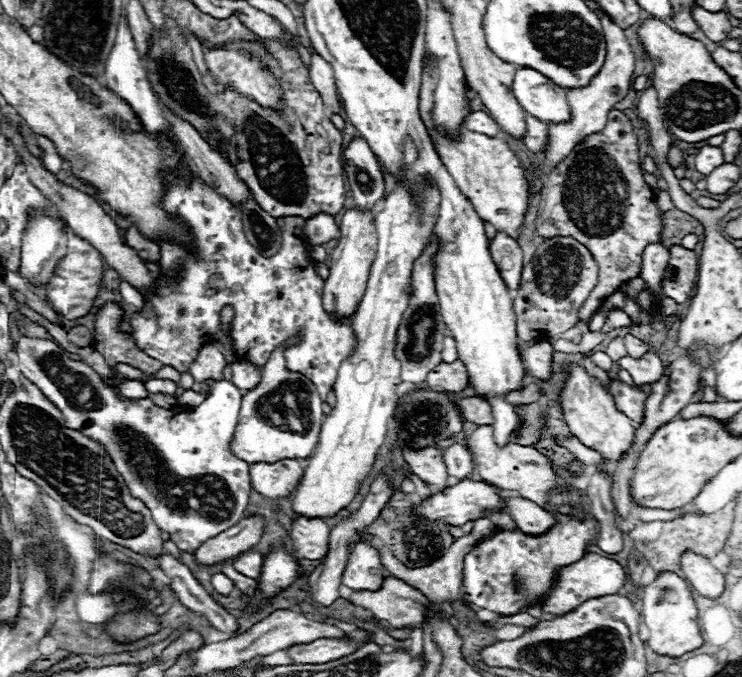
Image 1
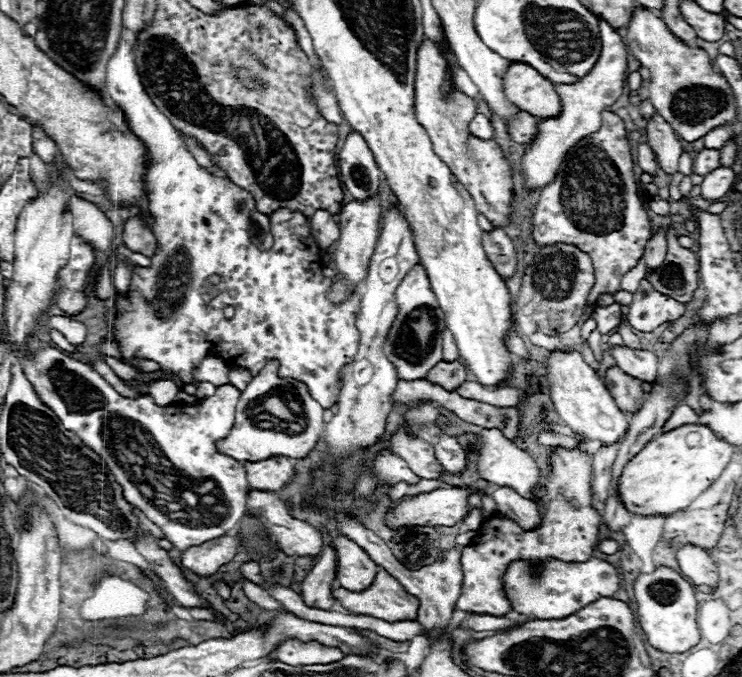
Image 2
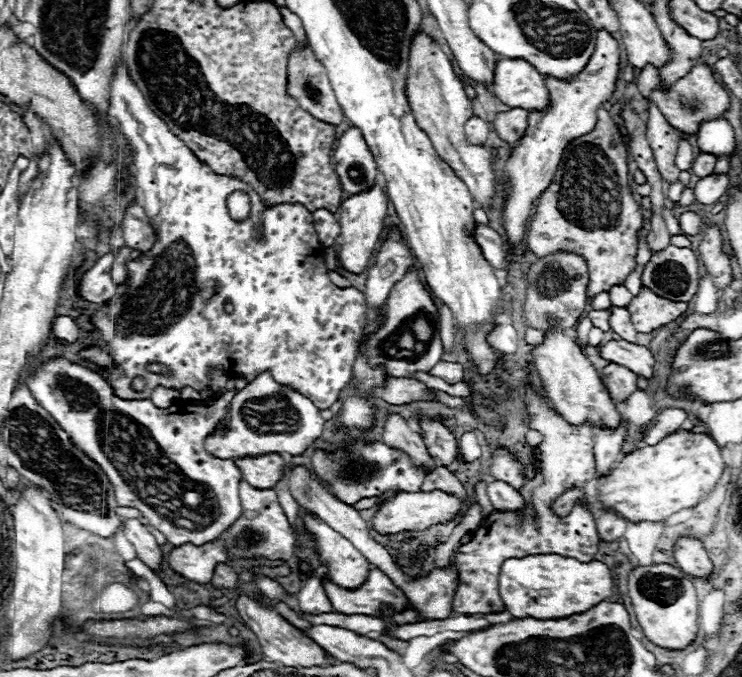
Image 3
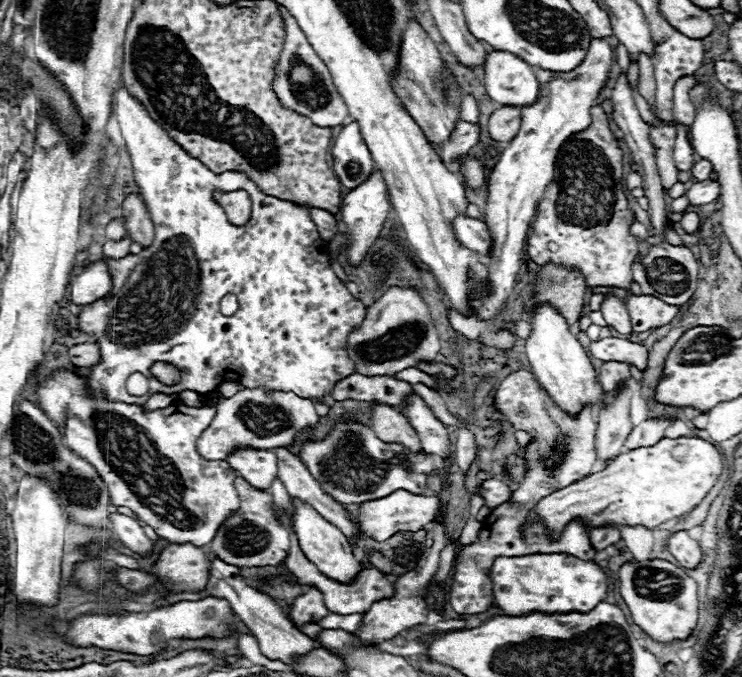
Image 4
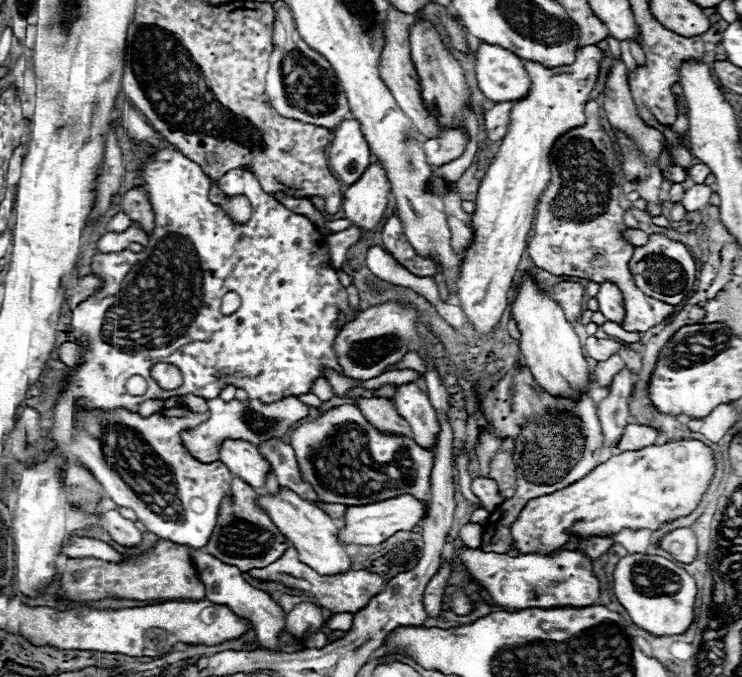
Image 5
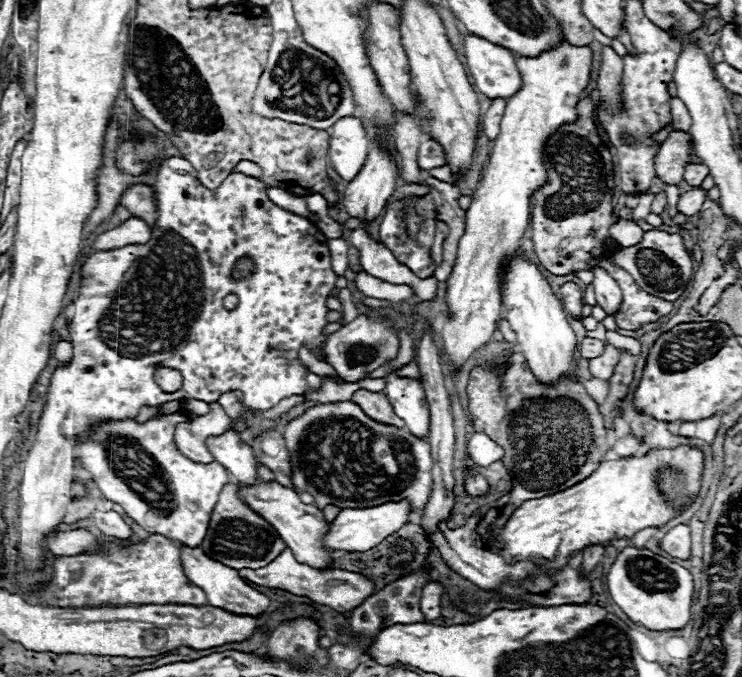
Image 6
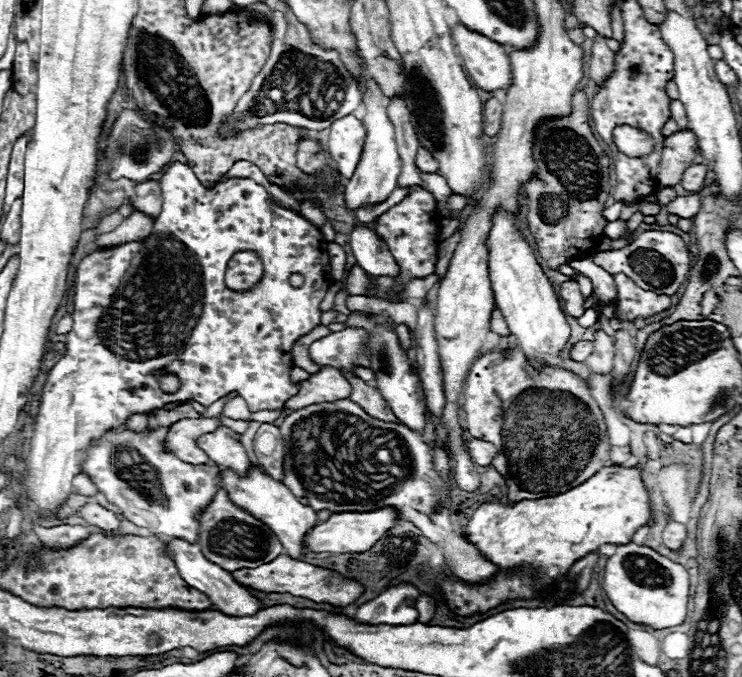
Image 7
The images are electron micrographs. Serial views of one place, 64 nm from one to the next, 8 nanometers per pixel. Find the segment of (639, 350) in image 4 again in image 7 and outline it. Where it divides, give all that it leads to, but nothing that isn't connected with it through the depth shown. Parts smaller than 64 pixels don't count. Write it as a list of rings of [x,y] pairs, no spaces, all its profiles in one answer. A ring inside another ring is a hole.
[[[580,340],[578,344],[574,344],[570,356],[572,356],[572,360],[576,360],[576,362],[584,362],[592,352],[594,352],[594,342],[592,342],[592,340]]]

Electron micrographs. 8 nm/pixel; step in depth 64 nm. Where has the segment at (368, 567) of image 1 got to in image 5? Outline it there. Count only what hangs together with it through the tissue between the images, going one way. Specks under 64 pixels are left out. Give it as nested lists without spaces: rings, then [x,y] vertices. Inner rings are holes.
[[[286,488],[274,498],[262,496],[258,504],[268,512],[268,516],[278,526],[278,530],[296,546],[296,550],[300,554],[300,560],[304,564],[312,566],[318,574],[334,576],[334,574],[342,574],[342,572],[352,570],[352,560],[346,554],[346,546],[338,542],[336,522],[332,518],[328,518],[318,506],[302,500],[298,494],[294,494]]]

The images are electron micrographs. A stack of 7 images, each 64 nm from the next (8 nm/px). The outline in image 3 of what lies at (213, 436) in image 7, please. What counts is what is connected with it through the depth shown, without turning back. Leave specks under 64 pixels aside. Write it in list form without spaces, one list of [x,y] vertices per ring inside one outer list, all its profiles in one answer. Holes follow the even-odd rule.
[[[266,454],[266,456],[256,456],[256,458],[238,458],[234,460],[236,466],[240,468],[244,480],[258,488],[274,488],[282,476],[284,476],[284,458],[280,454]]]

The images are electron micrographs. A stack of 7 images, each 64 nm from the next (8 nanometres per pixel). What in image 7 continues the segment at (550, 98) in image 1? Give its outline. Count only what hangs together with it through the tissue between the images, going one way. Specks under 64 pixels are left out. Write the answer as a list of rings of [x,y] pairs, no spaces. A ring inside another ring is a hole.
[[[452,26],[452,40],[462,58],[464,70],[474,86],[484,92],[508,90],[512,86],[512,66],[506,50],[490,38],[468,30],[466,26]]]

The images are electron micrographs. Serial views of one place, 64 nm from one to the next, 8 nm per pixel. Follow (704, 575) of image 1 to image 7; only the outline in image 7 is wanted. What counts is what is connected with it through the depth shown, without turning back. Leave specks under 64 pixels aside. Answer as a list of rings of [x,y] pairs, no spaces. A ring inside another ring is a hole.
[[[670,522],[664,528],[664,546],[670,550],[680,550],[686,540],[686,526],[680,522]]]

